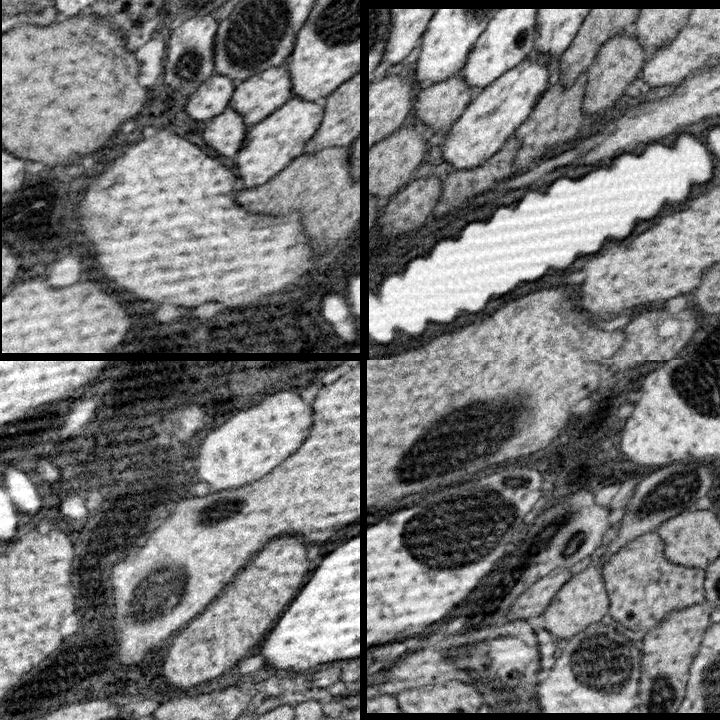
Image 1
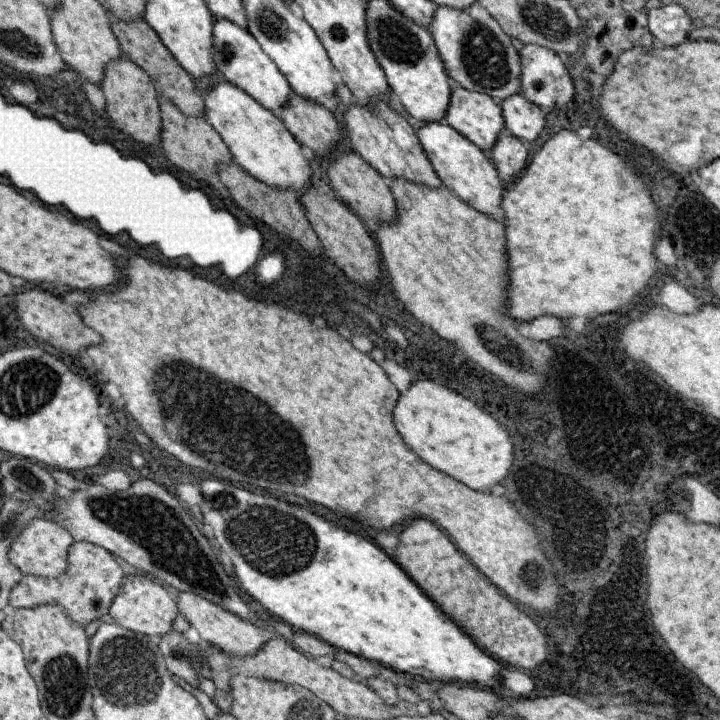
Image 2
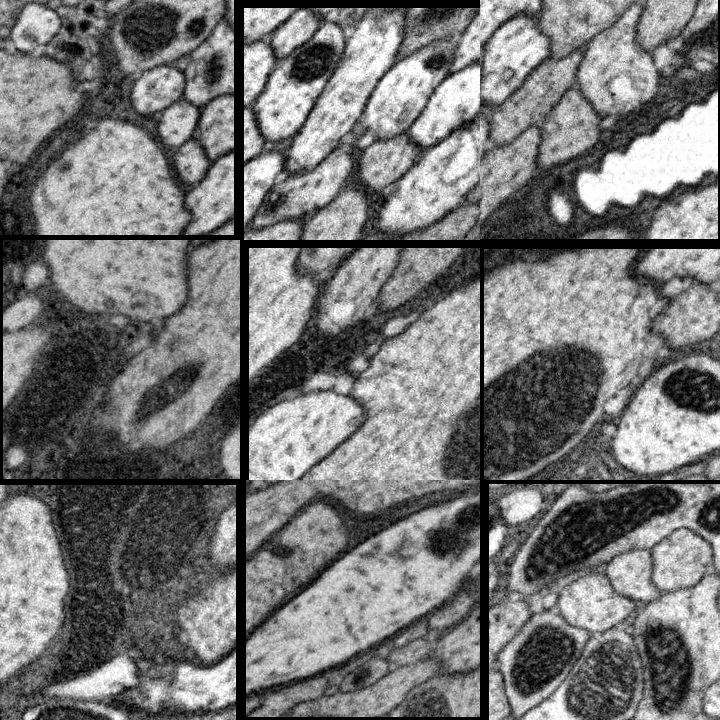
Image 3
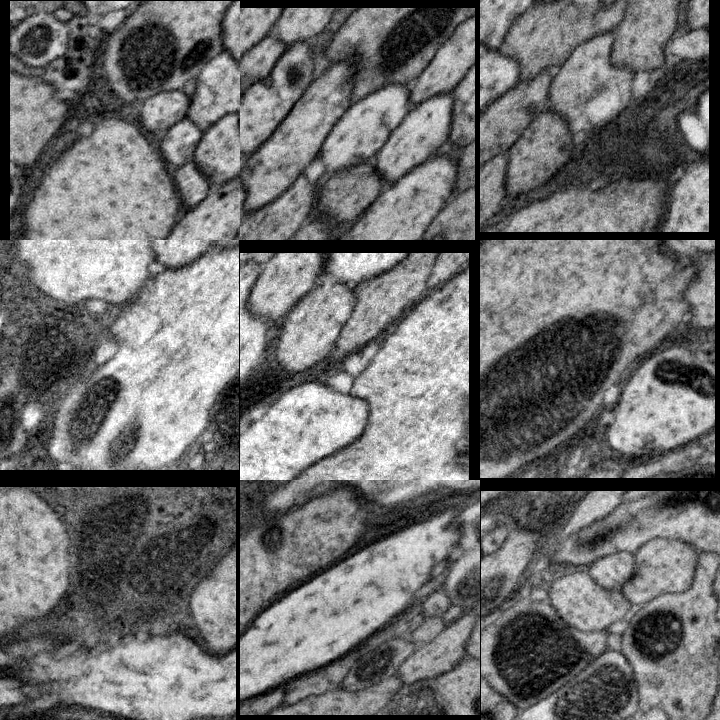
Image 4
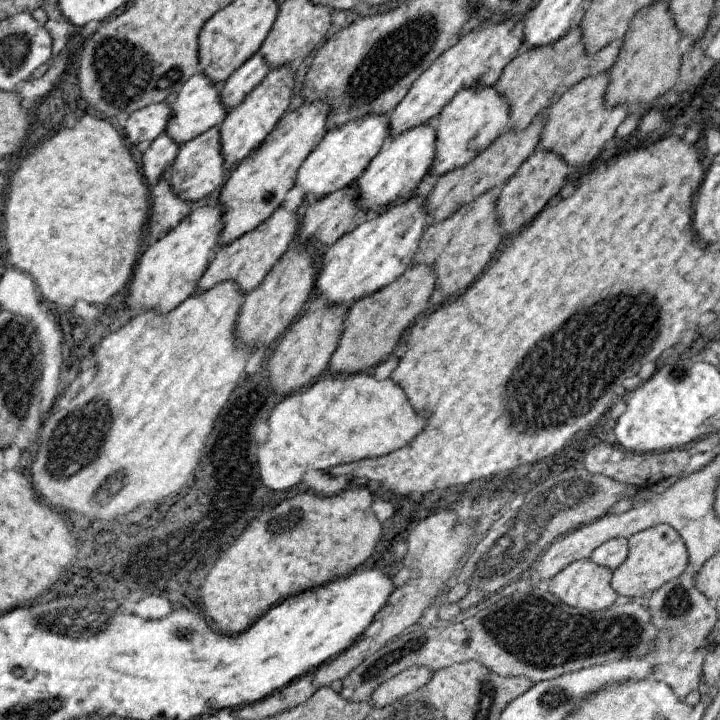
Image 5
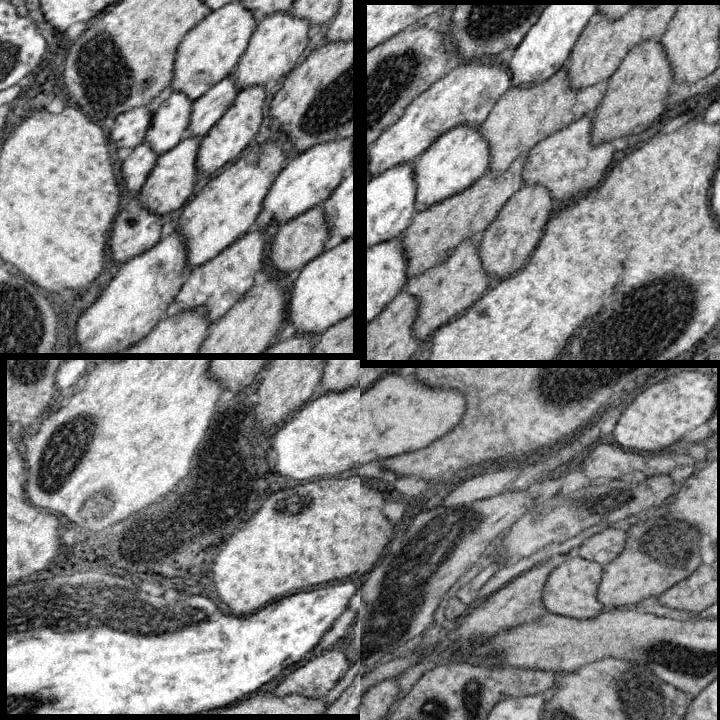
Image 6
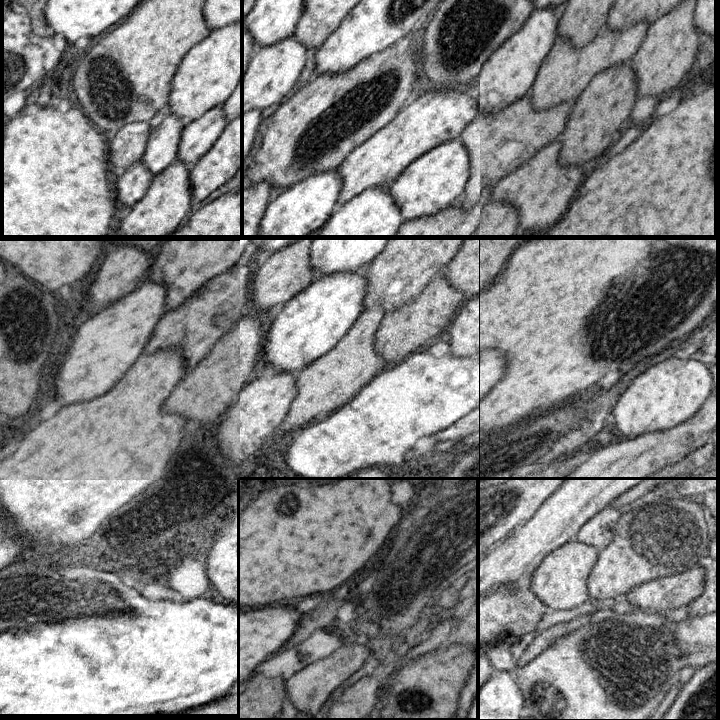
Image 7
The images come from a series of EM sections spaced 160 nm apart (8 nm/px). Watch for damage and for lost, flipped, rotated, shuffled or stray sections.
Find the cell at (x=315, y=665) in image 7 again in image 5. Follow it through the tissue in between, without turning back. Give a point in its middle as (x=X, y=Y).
(x=297, y=692)

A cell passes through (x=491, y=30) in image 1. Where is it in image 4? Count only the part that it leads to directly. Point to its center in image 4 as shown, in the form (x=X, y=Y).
(x=426, y=127)

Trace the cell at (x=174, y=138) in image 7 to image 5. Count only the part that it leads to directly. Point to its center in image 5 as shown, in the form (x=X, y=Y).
(x=197, y=108)

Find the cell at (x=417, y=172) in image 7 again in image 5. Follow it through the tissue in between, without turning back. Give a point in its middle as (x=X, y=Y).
(x=476, y=117)

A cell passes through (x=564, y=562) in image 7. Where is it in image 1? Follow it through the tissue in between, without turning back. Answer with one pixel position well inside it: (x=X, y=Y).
(x=583, y=601)

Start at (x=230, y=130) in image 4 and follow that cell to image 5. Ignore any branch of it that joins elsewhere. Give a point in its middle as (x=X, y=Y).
(x=197, y=171)

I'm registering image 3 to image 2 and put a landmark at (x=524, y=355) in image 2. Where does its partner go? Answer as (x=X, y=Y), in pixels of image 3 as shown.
(x=198, y=354)

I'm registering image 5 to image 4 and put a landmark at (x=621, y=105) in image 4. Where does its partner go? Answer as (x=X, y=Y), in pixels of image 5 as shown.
(x=633, y=113)

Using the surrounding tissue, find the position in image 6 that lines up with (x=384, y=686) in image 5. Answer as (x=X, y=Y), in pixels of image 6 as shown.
(x=381, y=694)

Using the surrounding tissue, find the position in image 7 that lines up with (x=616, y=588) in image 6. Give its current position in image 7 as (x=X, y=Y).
(x=614, y=578)

